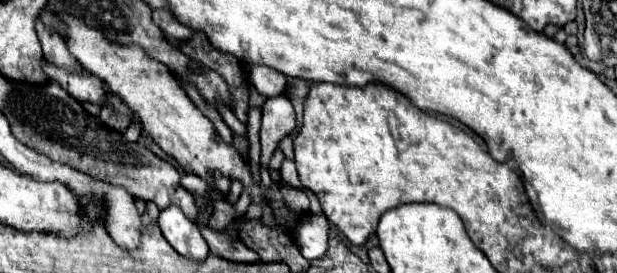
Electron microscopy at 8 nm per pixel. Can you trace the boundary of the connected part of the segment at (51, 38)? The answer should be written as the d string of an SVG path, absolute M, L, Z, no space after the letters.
M37 17L35 21L35 29L37 29L37 37L41 41L43 47L43 57L45 61L63 67L63 69L71 69L71 71L81 71L79 61L67 51L67 45L63 41L63 37L59 33L53 33L49 27L43 25L43 21Z

